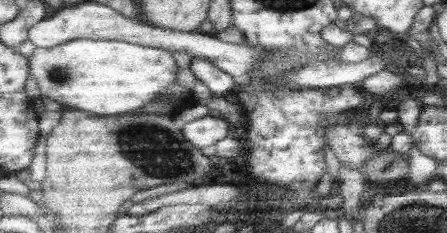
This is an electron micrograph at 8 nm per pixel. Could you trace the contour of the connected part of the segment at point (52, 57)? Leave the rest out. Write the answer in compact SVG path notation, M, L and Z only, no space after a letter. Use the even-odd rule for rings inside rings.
M79 38L54 48L36 48L30 57L31 74L38 81L42 95L61 105L86 110L98 116L120 116L146 106L154 98L160 98L164 90L170 90L178 78L176 58L161 48L150 48L141 44L130 44L121 40L90 40Z

